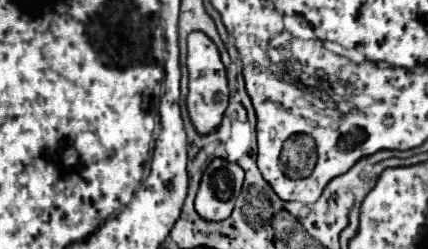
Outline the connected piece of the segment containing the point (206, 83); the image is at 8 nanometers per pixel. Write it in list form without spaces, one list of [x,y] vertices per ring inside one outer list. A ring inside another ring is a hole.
[[[190,32],[186,66],[188,66],[188,78],[190,78],[190,84],[188,84],[190,92],[186,98],[188,114],[190,114],[196,130],[200,134],[208,134],[208,132],[216,130],[218,124],[222,122],[222,116],[224,116],[224,110],[229,101],[229,87],[226,68],[220,60],[220,52],[218,52],[216,44],[204,32]]]

